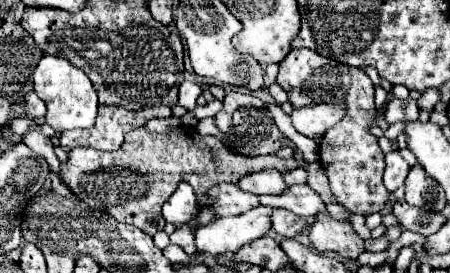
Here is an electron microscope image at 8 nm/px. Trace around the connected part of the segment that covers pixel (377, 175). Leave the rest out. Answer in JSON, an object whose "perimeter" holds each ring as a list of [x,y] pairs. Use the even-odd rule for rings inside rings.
{"perimeter":[[[293,49],[279,63],[277,83],[289,95],[295,109],[317,103],[341,103],[345,107],[343,119],[333,125],[319,143],[319,163],[325,169],[331,189],[341,205],[359,215],[381,211],[389,199],[389,191],[383,185],[385,155],[377,145],[377,137],[369,131],[377,125],[377,109],[373,103],[375,89],[369,75],[363,69],[337,63],[313,53],[311,49]]]}

